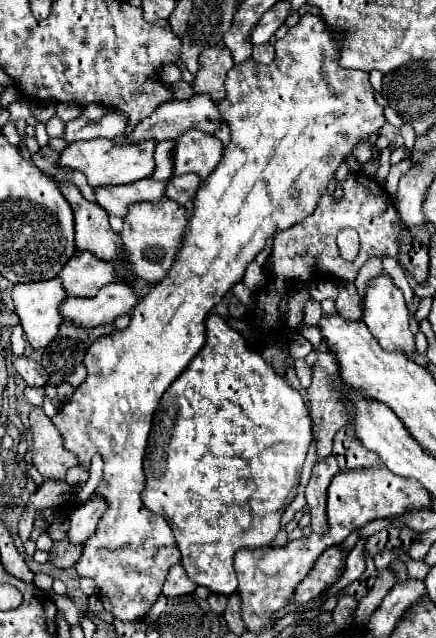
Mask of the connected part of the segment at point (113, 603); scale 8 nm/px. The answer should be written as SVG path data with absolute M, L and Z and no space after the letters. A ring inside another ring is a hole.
M303 16L297 26L289 28L287 34L275 42L275 50L277 56L267 66L247 60L227 72L227 96L217 106L223 120L231 128L231 142L225 148L219 166L207 176L195 196L195 208L187 222L185 236L171 270L133 308L127 330L117 330L111 336L99 338L89 348L85 356L87 378L73 392L71 402L65 402L51 418L63 436L63 446L77 456L83 468L91 466L91 458L95 454L103 458L103 482L97 486L95 494L107 502L107 512L99 520L97 534L83 544L75 570L79 576L95 580L103 608L121 622L141 620L159 598L169 568L181 562L181 552L175 546L171 526L163 516L149 512L141 500L141 492L145 488L143 456L147 436L151 430L153 412L163 392L203 348L205 318L209 310L237 282L241 282L247 264L253 262L263 250L263 242L271 238L275 230L287 230L307 218L315 210L319 196L325 192L339 164L351 154L353 146L367 140L369 134L379 132L385 124L383 108L373 98L369 74L363 70L339 68L339 42L331 36L319 16ZM347 74L357 78L351 80L355 84L347 84L347 80L343 80Z

